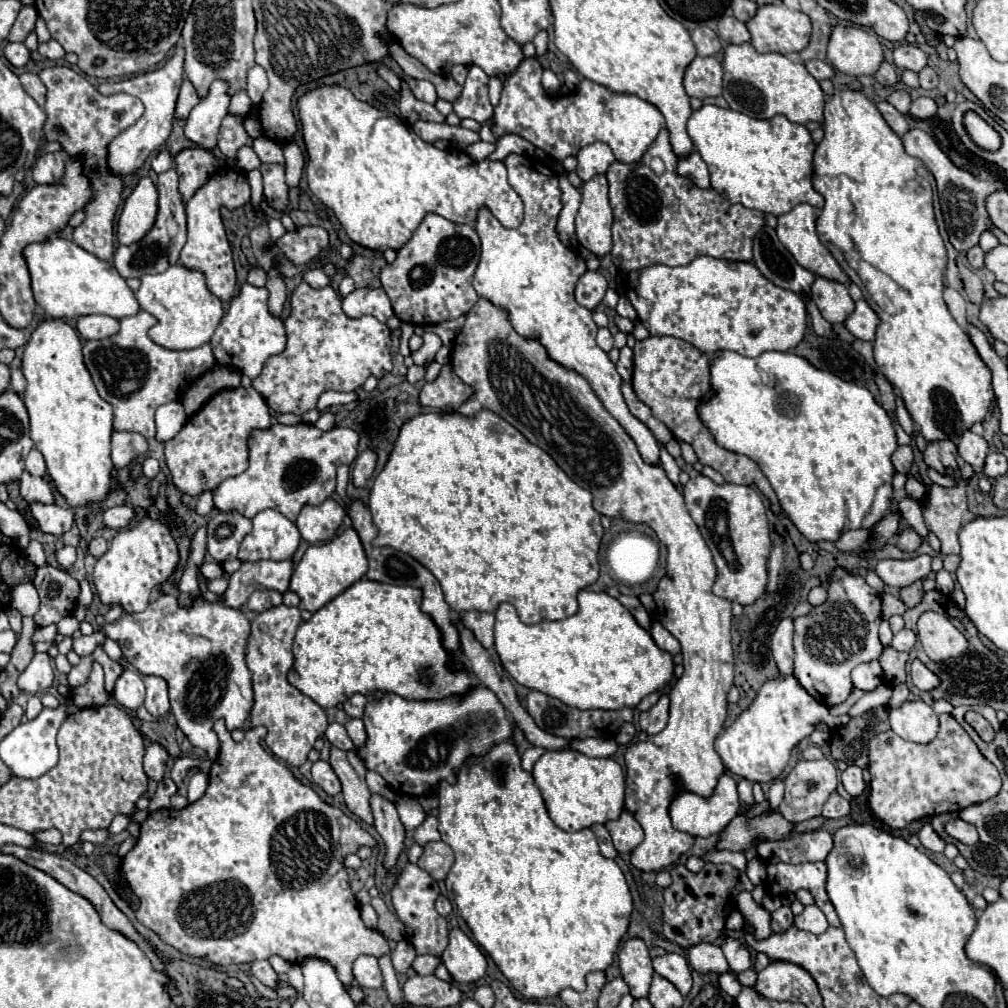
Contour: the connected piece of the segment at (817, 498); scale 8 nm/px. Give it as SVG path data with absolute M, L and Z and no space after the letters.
M733 351L715 353L713 359L711 359L711 385L715 389L715 397L707 403L701 403L699 417L709 427L709 431L713 433L715 441L721 447L725 447L733 453L747 455L749 459L759 463L759 467L765 473L773 491L777 493L781 509L789 515L789 519L795 523L795 527L801 531L801 535L807 541L837 541L845 531L861 529L861 527L871 529L885 515L885 511L891 509L891 505L893 505L893 485L891 485L891 481L893 481L893 475L895 475L891 455L897 449L897 437L895 437L891 417L887 415L887 411L881 405L875 403L873 395L865 387L859 387L855 383L847 383L847 381L843 381L837 375L831 375L827 371L819 371L819 369L811 367L811 363L807 363L799 355L777 353L777 351L767 351L767 353L763 353L755 359L743 357L743 355L733 353Z

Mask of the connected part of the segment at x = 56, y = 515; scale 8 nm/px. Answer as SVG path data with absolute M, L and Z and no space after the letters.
M31 503L31 513L39 523L39 529L43 533L61 537L73 527L73 511L63 509L59 505L41 505L41 503Z

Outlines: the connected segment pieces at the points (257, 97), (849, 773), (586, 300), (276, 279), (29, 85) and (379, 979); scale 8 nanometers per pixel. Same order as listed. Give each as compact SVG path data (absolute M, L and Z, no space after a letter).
M255 65L251 71L249 71L249 79L247 79L247 93L251 97L251 103L253 103L253 109L261 103L261 97L263 93L267 91L267 75L263 71L263 67Z
M847 767L843 773L841 773L841 783L845 787L845 791L851 795L851 797L857 797L863 793L865 789L865 783L863 783L863 777L861 777L861 769L859 767Z
M585 271L575 287L575 299L579 305L587 307L587 309L595 309L607 291L607 281L599 271Z
M275 269L267 273L267 285L265 285L265 287L267 287L267 291L269 291L269 301L267 301L269 313L271 313L273 317L279 317L281 311L283 311L287 293L285 293L285 283L283 283L283 279L277 275Z
M23 73L23 75L19 75L19 79L21 79L21 85L23 85L23 89L35 99L35 103L39 105L39 107L43 107L45 105L45 85L41 83L41 79L37 77L37 75L33 75L33 73Z
M361 955L355 961L353 977L361 987L369 987L369 989L383 987L383 975L379 969L379 959L373 955Z

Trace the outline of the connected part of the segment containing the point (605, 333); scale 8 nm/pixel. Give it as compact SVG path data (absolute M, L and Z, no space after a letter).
M599 329L599 333L597 333L597 345L603 351L607 351L607 353L613 349L613 335L609 333L609 329Z

